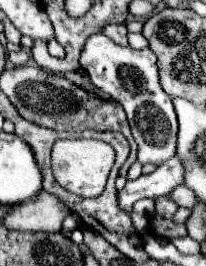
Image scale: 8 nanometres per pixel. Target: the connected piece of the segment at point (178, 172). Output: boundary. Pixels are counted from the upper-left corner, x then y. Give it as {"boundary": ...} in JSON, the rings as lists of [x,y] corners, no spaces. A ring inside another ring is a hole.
{"boundary":[[[172,157],[164,165],[158,165],[150,175],[140,175],[136,181],[126,183],[126,187],[118,193],[118,201],[124,211],[132,213],[132,221],[140,235],[146,233],[148,219],[140,219],[140,215],[132,211],[132,205],[144,197],[168,195],[182,183],[184,183],[184,165],[178,157]]]}

